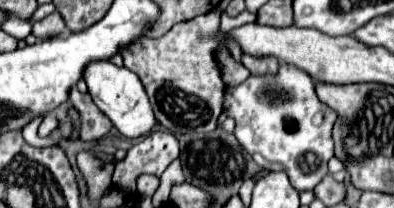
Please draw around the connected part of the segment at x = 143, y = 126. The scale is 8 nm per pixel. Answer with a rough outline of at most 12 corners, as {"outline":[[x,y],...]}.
{"outline":[[93,62],[83,78],[123,136],[157,124],[139,76]]}

